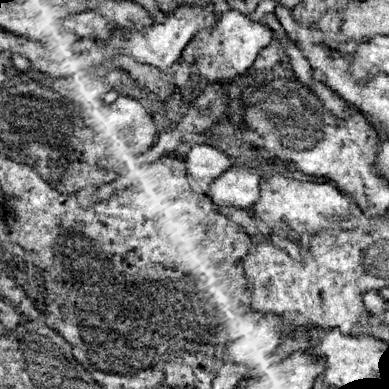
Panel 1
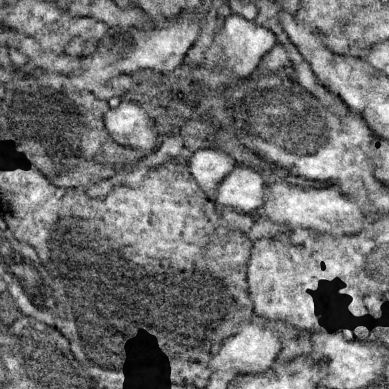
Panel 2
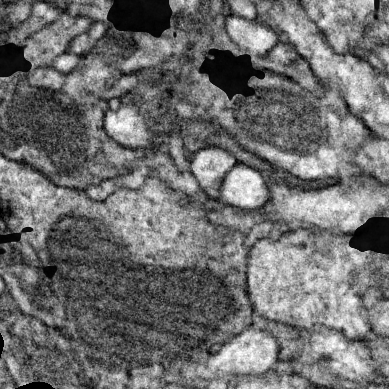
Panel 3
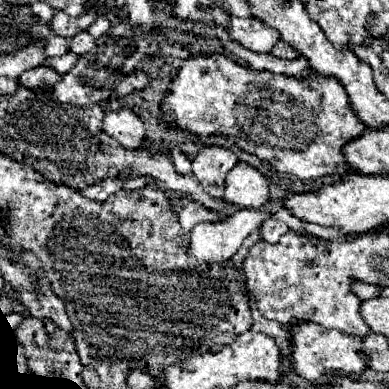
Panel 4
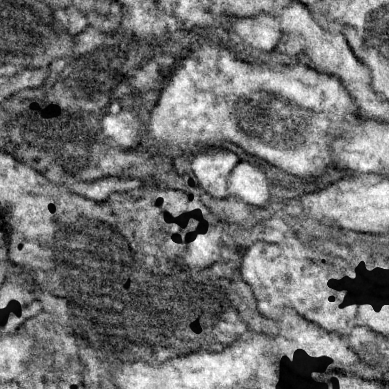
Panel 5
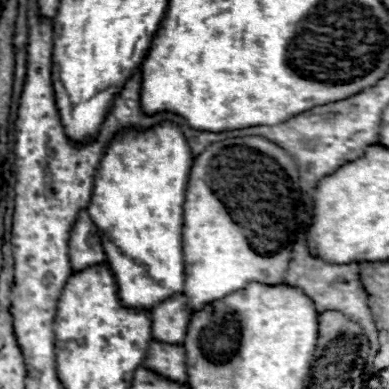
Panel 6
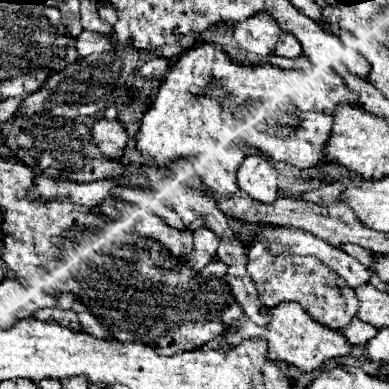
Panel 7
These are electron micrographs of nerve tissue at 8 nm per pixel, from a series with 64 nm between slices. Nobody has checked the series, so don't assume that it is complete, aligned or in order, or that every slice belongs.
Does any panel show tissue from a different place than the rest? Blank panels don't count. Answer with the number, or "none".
6

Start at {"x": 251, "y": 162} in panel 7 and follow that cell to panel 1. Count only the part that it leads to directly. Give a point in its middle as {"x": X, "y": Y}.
{"x": 238, "y": 187}

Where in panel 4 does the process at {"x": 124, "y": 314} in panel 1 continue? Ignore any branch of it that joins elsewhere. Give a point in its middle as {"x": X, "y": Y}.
{"x": 136, "y": 299}

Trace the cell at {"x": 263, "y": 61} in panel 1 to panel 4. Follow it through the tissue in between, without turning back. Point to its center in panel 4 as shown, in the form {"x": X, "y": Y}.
{"x": 283, "y": 51}

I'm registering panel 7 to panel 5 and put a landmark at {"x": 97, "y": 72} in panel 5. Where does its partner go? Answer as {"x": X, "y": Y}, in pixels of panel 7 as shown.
{"x": 92, "y": 76}

